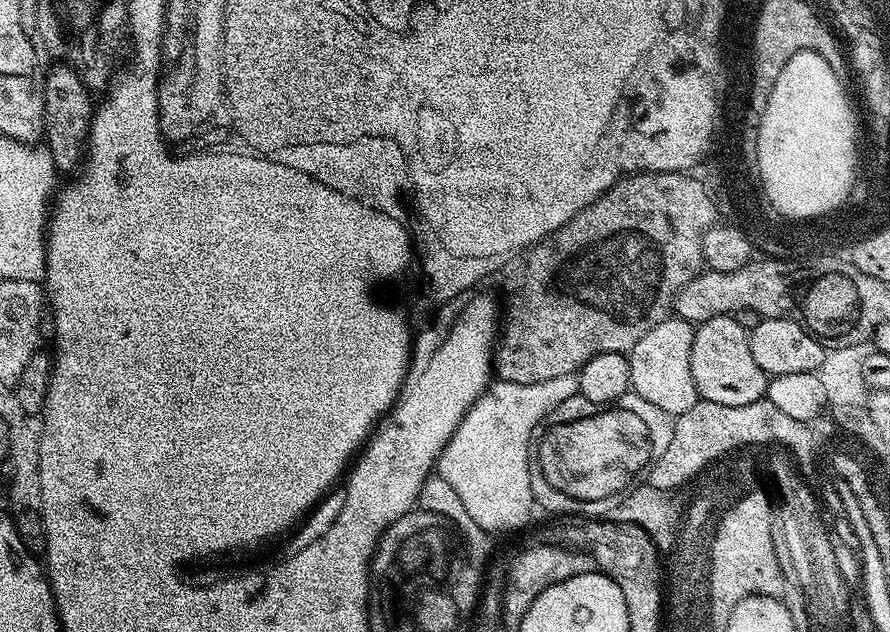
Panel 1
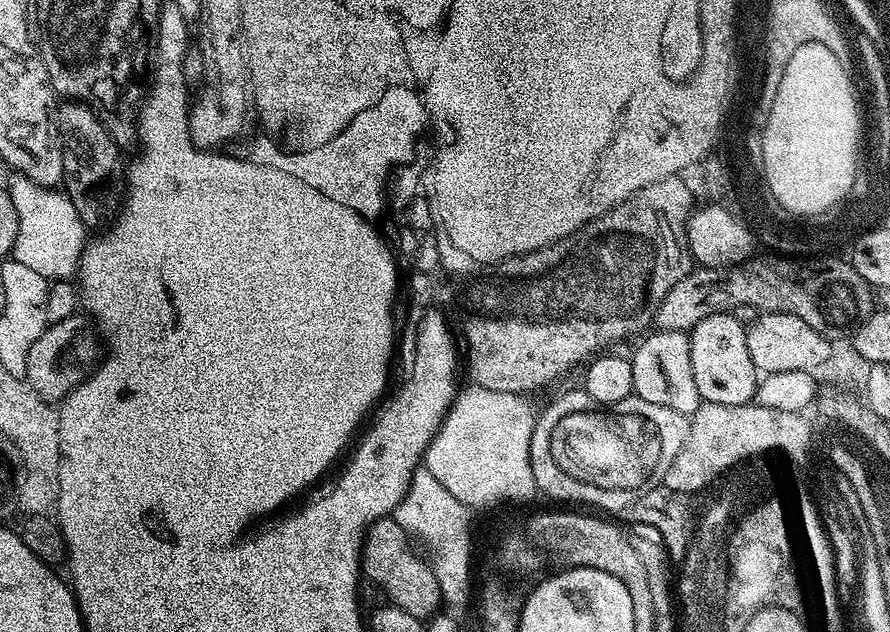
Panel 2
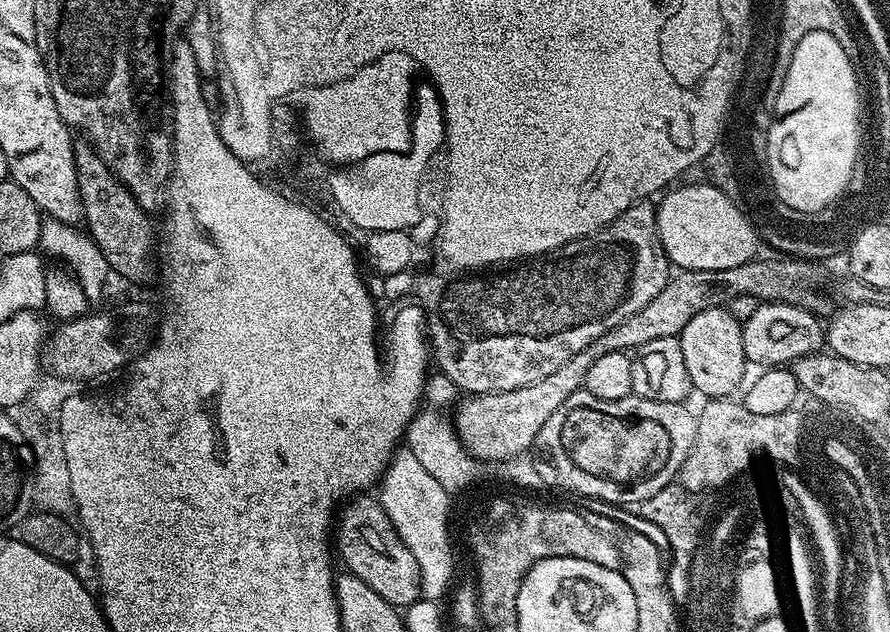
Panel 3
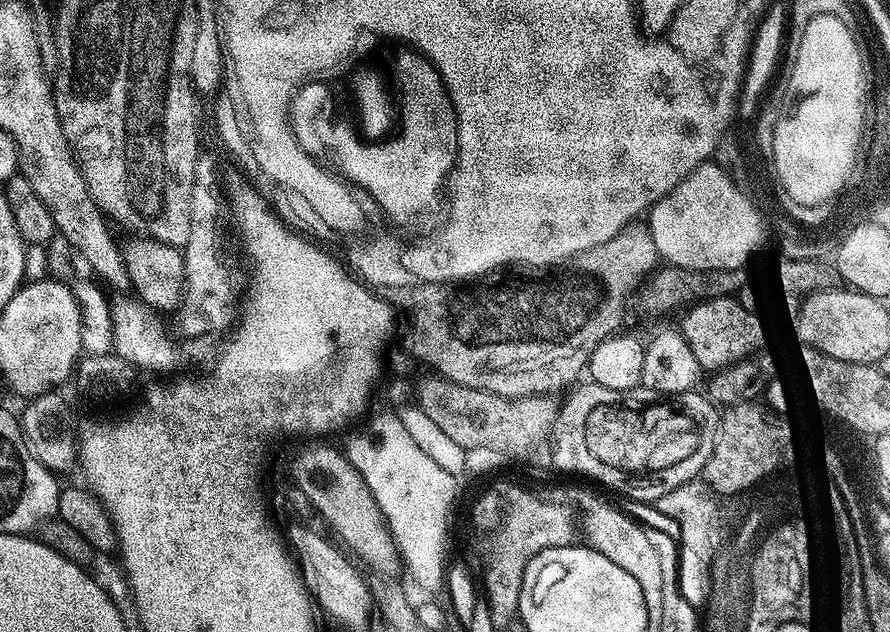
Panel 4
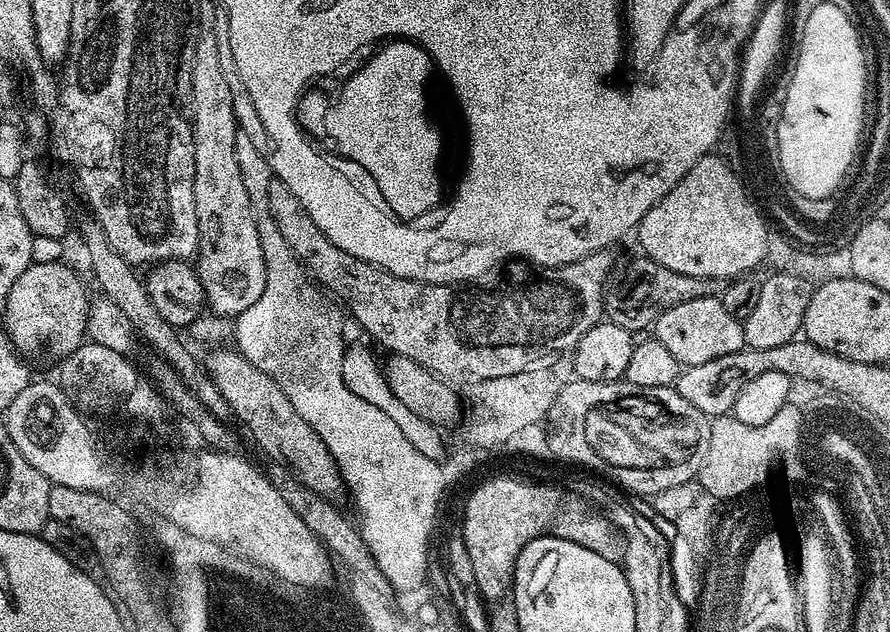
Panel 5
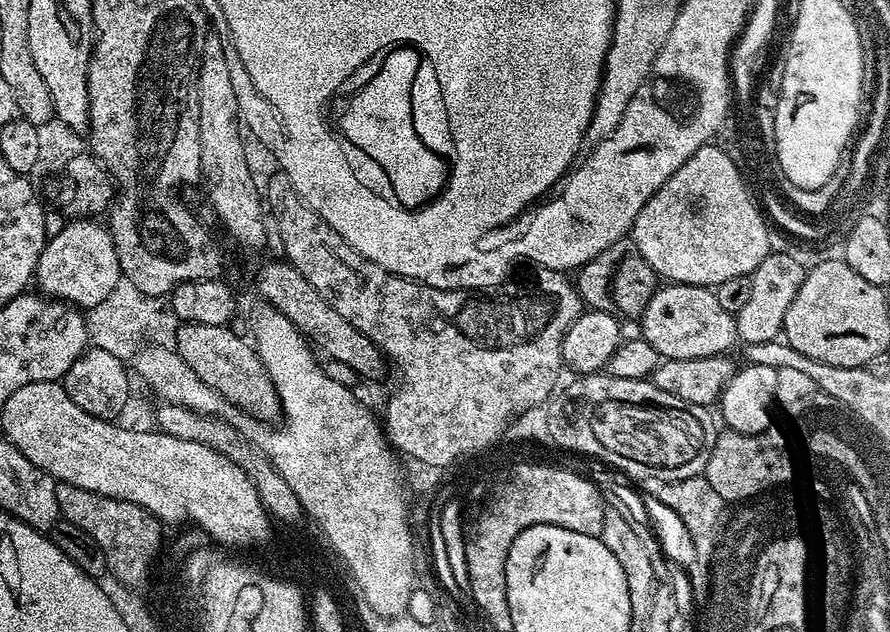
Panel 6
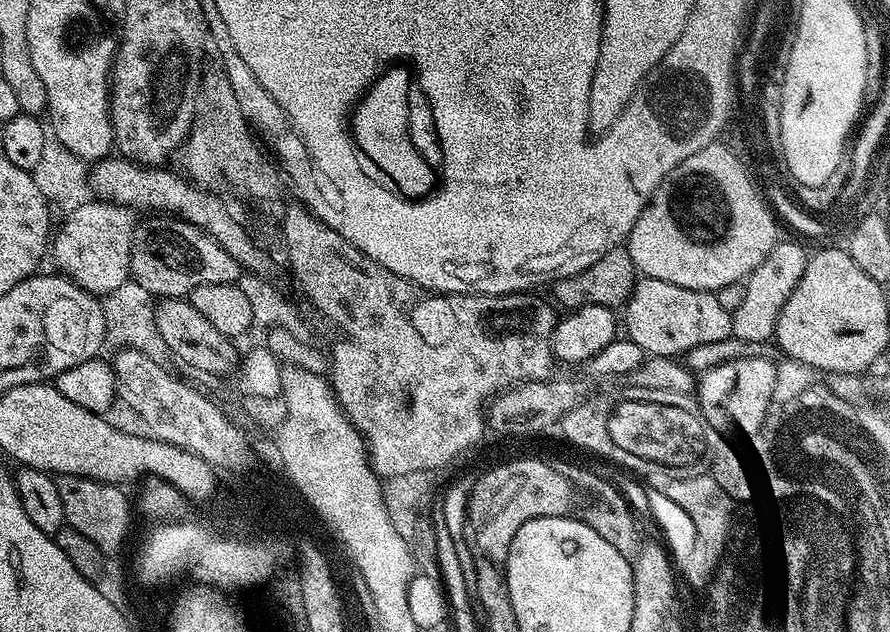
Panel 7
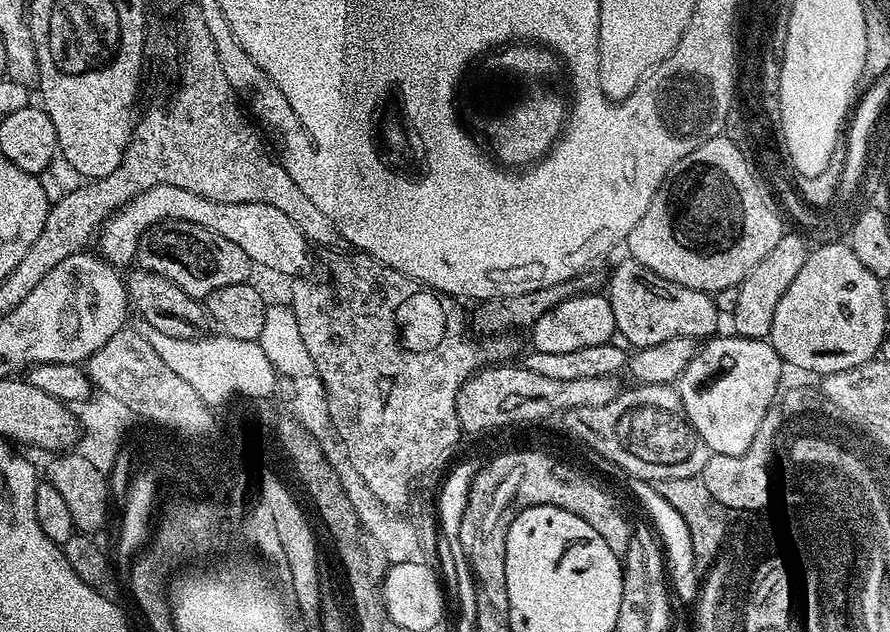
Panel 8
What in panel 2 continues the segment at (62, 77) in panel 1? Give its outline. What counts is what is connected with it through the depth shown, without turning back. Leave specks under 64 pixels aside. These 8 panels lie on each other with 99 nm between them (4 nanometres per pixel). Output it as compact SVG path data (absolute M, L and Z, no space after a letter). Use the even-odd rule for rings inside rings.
M70 99L61 104L64 105L55 109L54 123L62 150L62 188L68 193L70 202L74 202L74 210L78 210L84 225L92 226L103 218L104 204L116 206L121 203L122 196L119 191L116 193L115 180L115 176L122 172L121 149L89 104Z

